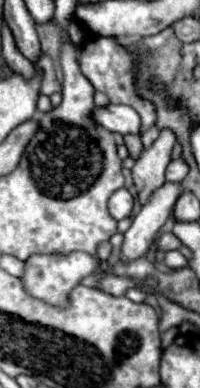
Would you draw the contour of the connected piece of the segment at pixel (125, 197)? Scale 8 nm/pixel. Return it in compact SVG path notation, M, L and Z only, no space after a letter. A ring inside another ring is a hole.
M126 188L116 190L108 200L108 210L116 220L128 218L132 214L132 208L134 208L134 196Z

